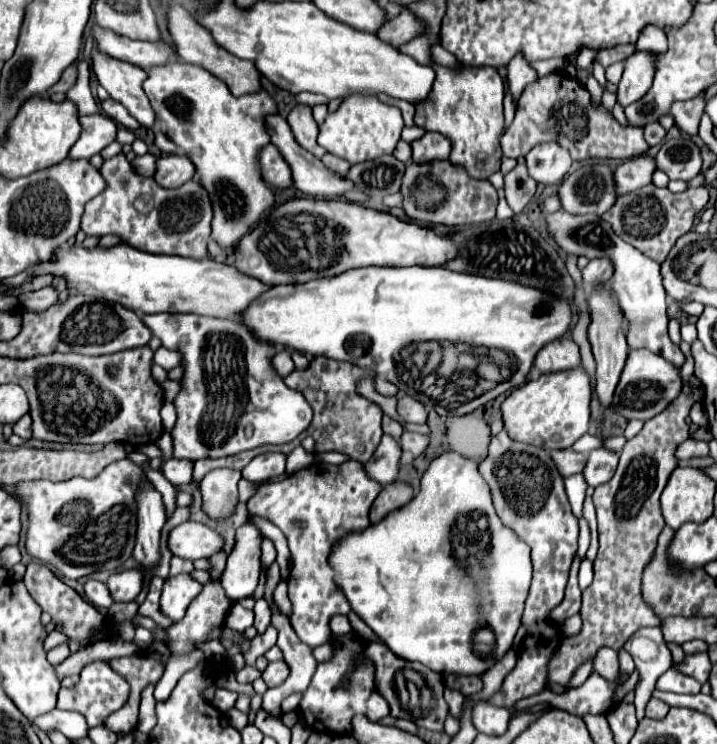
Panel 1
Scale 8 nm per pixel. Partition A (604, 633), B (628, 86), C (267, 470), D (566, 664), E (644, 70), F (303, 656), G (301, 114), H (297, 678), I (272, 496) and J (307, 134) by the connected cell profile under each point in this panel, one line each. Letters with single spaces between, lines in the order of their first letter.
A D
B E
C
F H
G J
I

